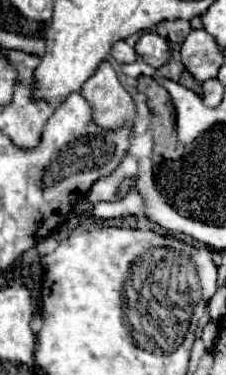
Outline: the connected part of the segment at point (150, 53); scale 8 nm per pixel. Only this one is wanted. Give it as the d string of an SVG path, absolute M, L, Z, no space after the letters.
M145 32L145 34L137 40L135 50L137 50L139 58L143 58L143 60L145 60L149 66L153 66L153 68L163 66L163 64L169 60L169 54L171 54L169 42L167 42L163 36L155 34L155 32Z

